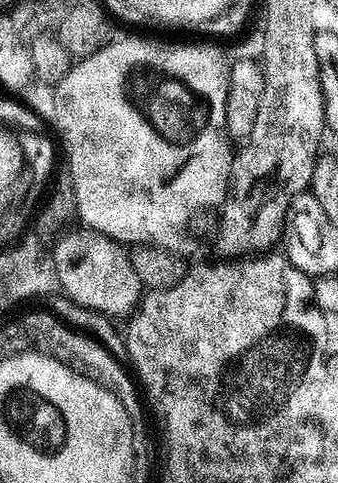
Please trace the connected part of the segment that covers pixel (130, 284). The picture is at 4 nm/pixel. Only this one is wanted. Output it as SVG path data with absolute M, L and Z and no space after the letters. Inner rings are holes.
M77 231L63 241L56 252L56 262L68 293L72 293L69 299L113 319L127 318L135 313L142 296L142 286L128 255L129 250L125 246L101 233Z

